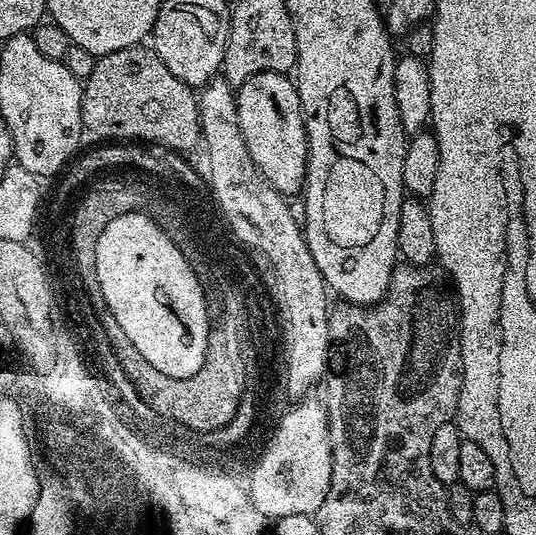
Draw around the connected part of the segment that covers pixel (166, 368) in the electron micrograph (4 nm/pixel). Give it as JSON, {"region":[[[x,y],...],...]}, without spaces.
{"region":[[[145,212],[119,215],[107,223],[99,235],[95,262],[103,298],[119,326],[129,332],[131,343],[136,344],[140,354],[145,353],[146,366],[175,379],[195,375],[195,371],[203,367],[209,342],[208,307],[200,278],[172,239]]]}

